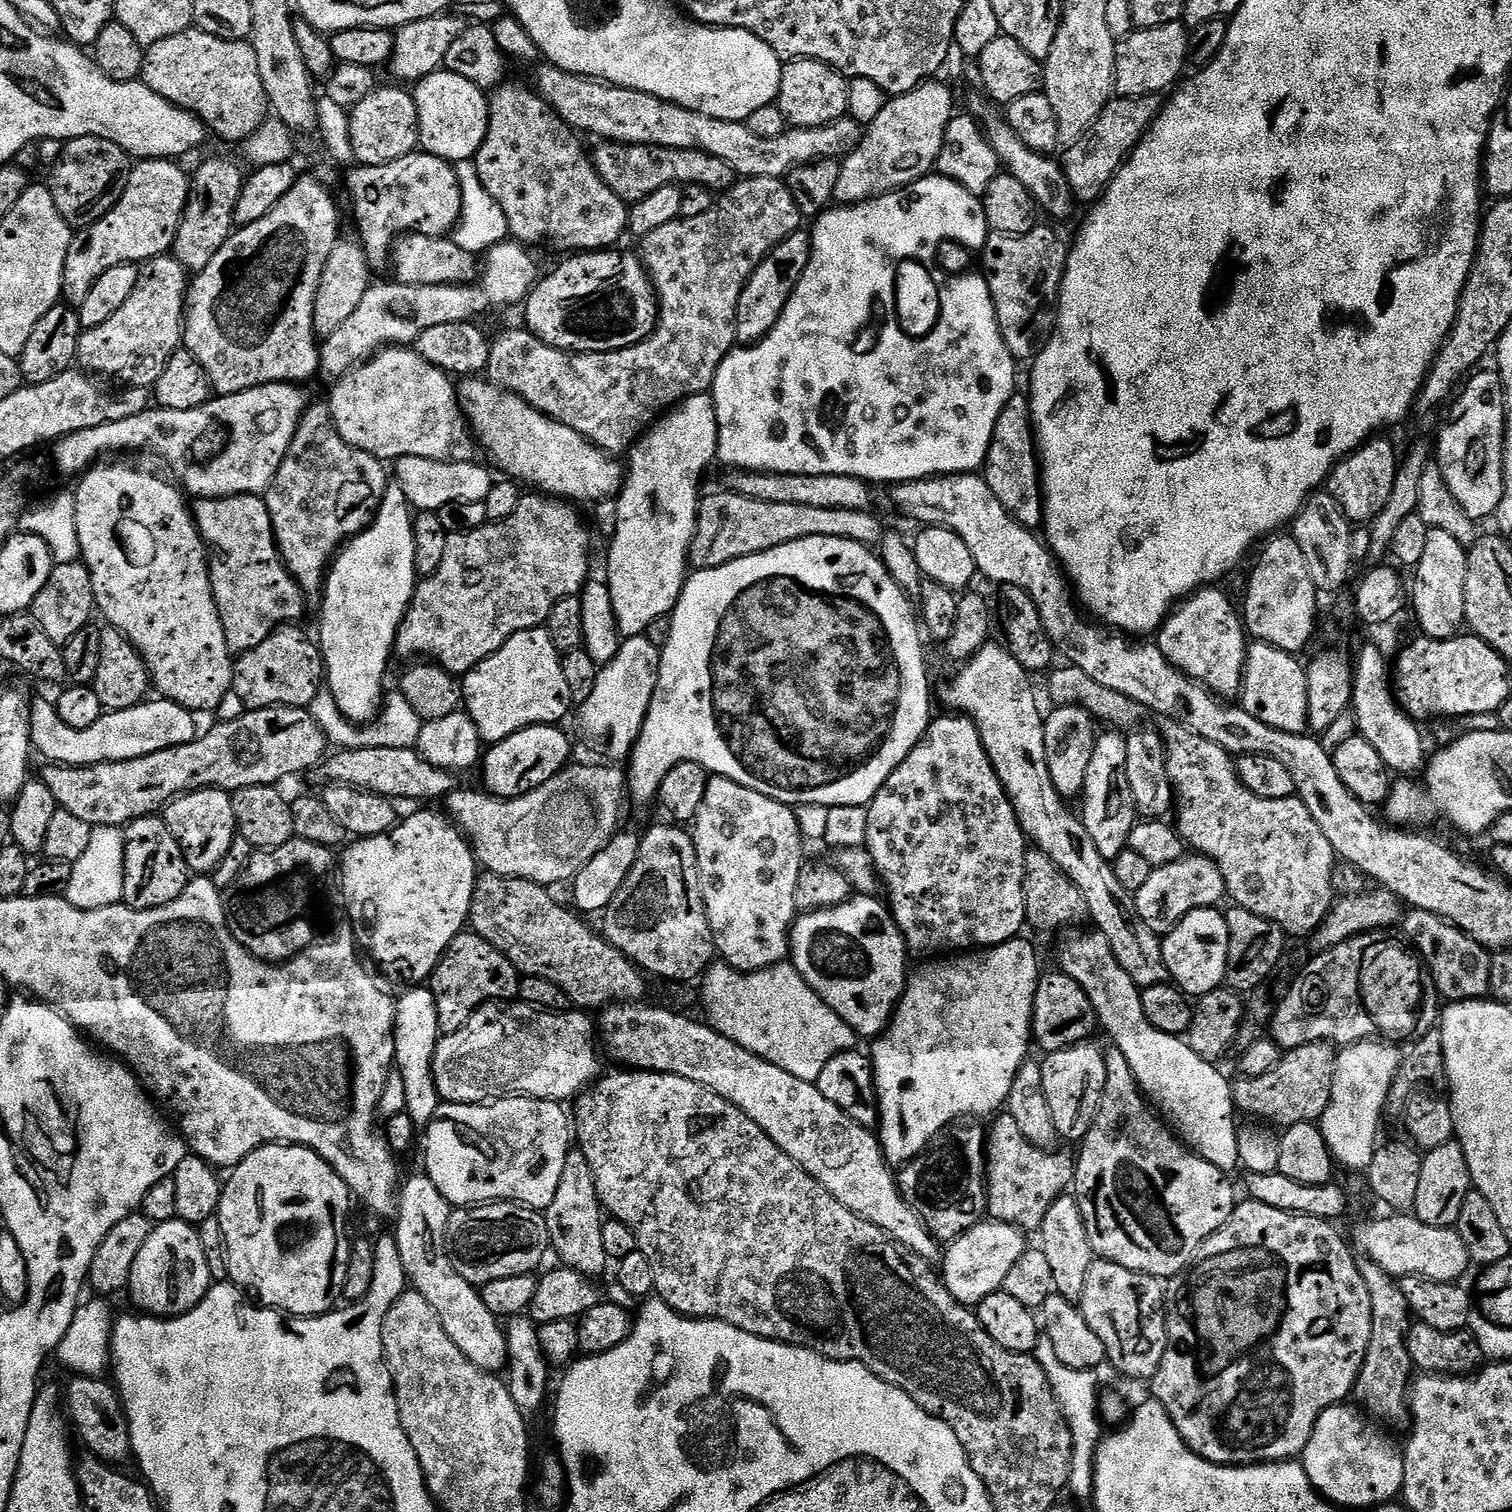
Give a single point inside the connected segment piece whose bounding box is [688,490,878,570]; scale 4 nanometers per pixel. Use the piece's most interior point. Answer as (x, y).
(729, 526)

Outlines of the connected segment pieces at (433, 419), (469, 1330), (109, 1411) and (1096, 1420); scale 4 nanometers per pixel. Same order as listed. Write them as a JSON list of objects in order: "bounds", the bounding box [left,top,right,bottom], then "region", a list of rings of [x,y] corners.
[{"bounds":[330,346,478,462],"region":[[[389,346],[335,381],[333,388],[336,389],[330,399],[332,427],[351,448],[362,450],[381,462],[395,462],[403,456],[475,461],[478,445],[460,410],[458,388],[454,380],[452,384],[452,380],[449,373],[426,362],[426,358],[422,358],[411,347]]]},{"bounds":[396,1174,508,1374],"region":[[[426,1174],[412,1176],[400,1192],[400,1205],[396,1208],[396,1229],[398,1254],[402,1254],[402,1266],[406,1270],[411,1287],[420,1292],[434,1306],[444,1329],[450,1334],[454,1346],[474,1366],[483,1372],[496,1374],[508,1363],[508,1343],[501,1321],[482,1302],[477,1285],[458,1274],[450,1255],[450,1224],[448,1219],[454,1213],[453,1205],[434,1186]]]},{"bounds":[66,1375,132,1466],"region":[[[73,1375],[71,1379],[68,1392],[66,1388],[66,1416],[74,1425],[75,1435],[76,1432],[80,1435],[81,1442],[92,1451],[89,1453],[95,1459],[113,1466],[120,1466],[124,1459],[129,1459],[132,1439],[119,1391],[109,1381],[108,1385],[104,1378]]]},{"bounds":[1034,1335,1104,1499],"region":[[[1041,1335],[1036,1344],[1034,1353],[1036,1360],[1042,1366],[1043,1372],[1050,1382],[1052,1393],[1056,1401],[1059,1402],[1060,1411],[1063,1413],[1068,1423],[1068,1428],[1072,1434],[1072,1460],[1071,1477],[1068,1480],[1069,1493],[1073,1493],[1078,1498],[1089,1499],[1093,1484],[1093,1474],[1095,1472],[1096,1449],[1098,1442],[1104,1434],[1101,1430],[1102,1422],[1100,1419],[1100,1391],[1098,1392],[1099,1373],[1095,1369],[1086,1371],[1074,1371],[1068,1366],[1062,1365],[1058,1361],[1058,1354],[1051,1345],[1050,1338]]]}]

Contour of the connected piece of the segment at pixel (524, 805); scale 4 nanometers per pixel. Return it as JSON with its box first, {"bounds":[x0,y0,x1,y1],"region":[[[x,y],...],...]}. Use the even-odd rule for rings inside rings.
{"bounds":[446,762,626,886],"region":[[[604,762],[596,763],[600,764],[573,763],[571,766],[565,766],[561,772],[554,774],[554,778],[550,778],[550,782],[546,782],[542,786],[538,786],[538,790],[530,790],[530,794],[519,796],[513,800],[501,800],[500,797],[493,796],[484,790],[479,790],[480,792],[463,792],[463,790],[451,792],[449,796],[446,797],[446,805],[448,804],[448,809],[446,809],[447,815],[455,821],[460,831],[464,833],[468,843],[472,846],[472,851],[476,854],[479,867],[483,869],[485,873],[509,876],[512,879],[528,879],[532,880],[534,883],[545,886],[560,884],[563,880],[568,880],[568,882],[575,881],[576,875],[578,875],[581,870],[584,869],[584,867],[588,865],[589,862],[595,858],[597,854],[599,854],[599,852],[601,852],[601,850],[603,850],[621,831],[620,819],[624,816],[624,796],[626,800],[625,773],[621,771],[621,769],[620,772],[616,769],[619,767],[609,766]]]}

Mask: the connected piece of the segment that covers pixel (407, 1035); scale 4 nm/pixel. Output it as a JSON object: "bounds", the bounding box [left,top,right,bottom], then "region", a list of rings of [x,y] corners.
{"bounds":[394,986,442,1126],"region":[[[412,986],[395,1001],[396,1029],[394,1030],[395,1067],[406,1086],[404,1111],[418,1126],[427,1126],[442,1103],[434,1082],[434,1050],[442,1035],[438,1026],[438,1006],[431,987]]]}

